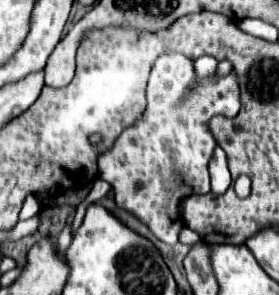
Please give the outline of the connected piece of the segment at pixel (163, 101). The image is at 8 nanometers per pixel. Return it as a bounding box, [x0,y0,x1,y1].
[99,54,239,246]

